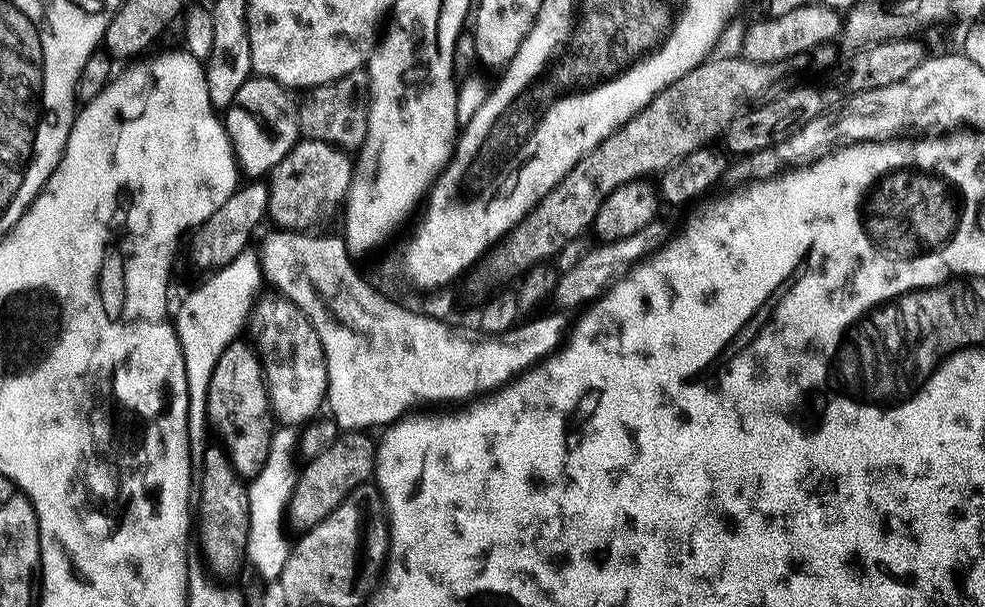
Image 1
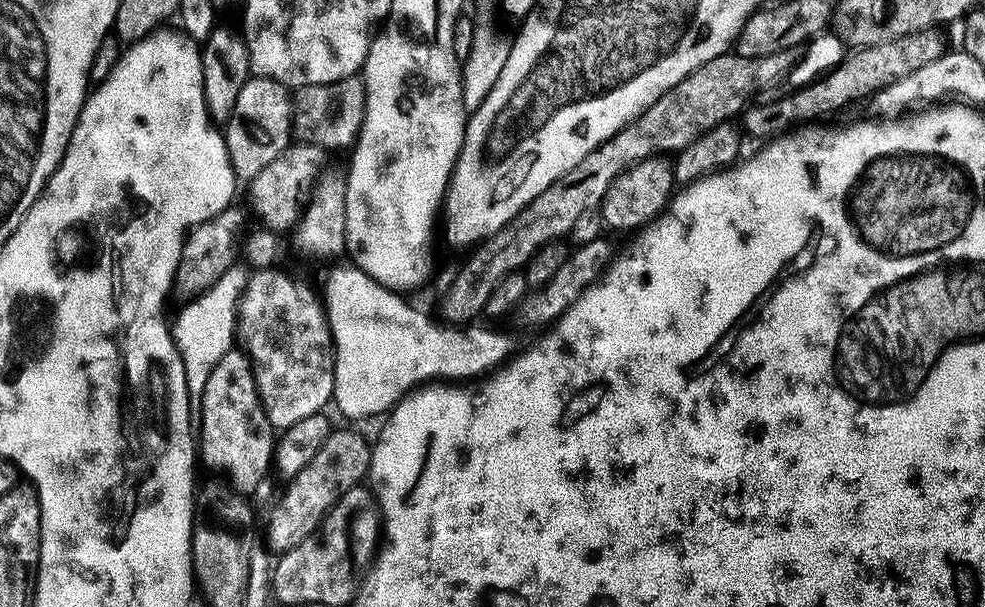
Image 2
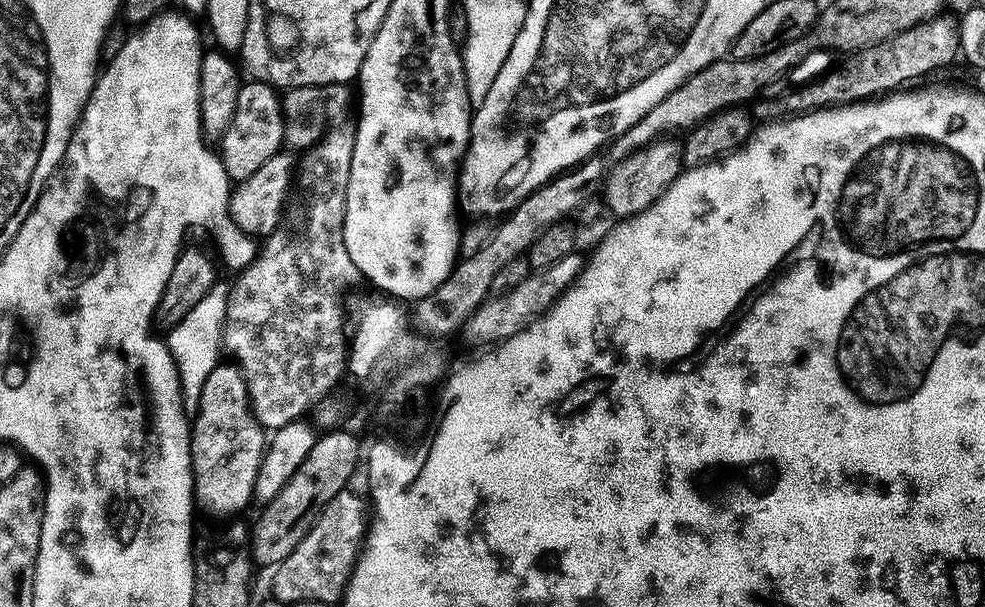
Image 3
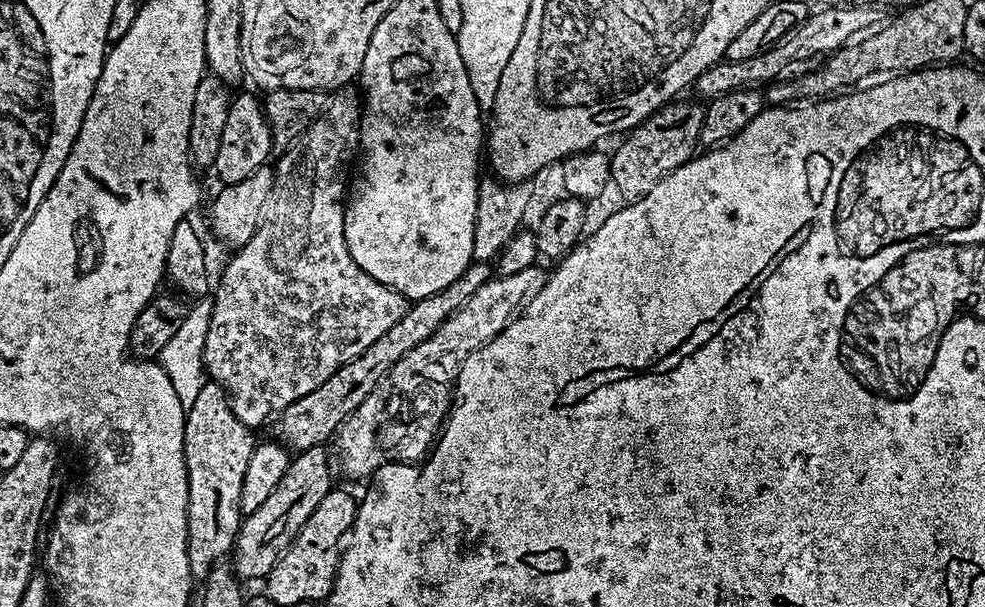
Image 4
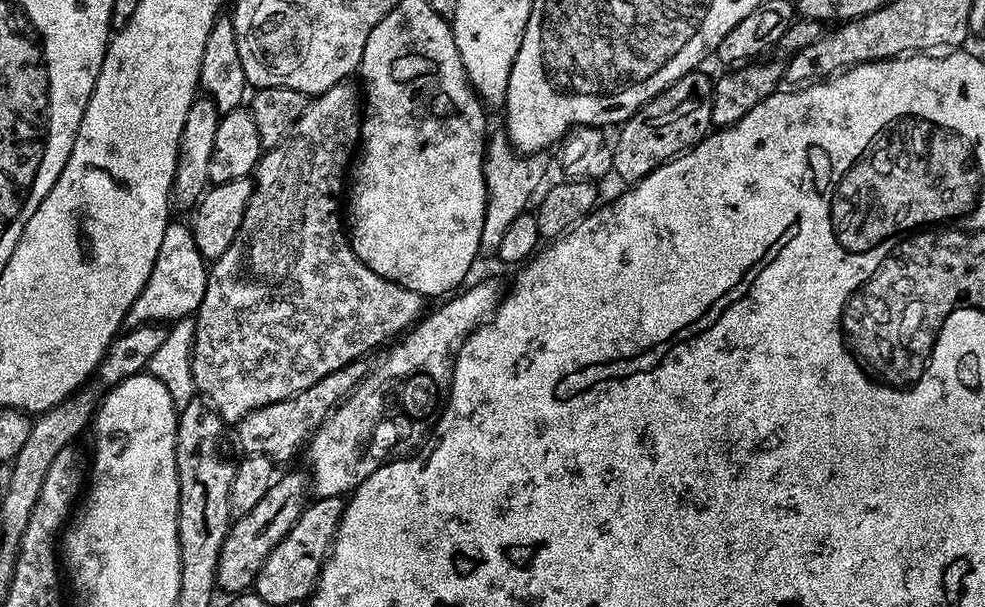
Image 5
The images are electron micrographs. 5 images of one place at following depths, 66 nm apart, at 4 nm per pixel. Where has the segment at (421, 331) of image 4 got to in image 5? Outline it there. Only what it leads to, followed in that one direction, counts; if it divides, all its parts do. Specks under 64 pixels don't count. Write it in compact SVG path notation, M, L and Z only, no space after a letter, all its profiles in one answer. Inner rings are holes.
M361 358L342 366L342 370L334 370L334 374L326 374L314 386L302 390L296 396L291 396L278 402L270 402L258 410L250 410L235 425L236 440L240 443L241 453L268 456L273 462L288 460L296 451L307 445L309 438L322 426L324 419L335 408L347 400L351 392L361 384L369 374L370 364Z

